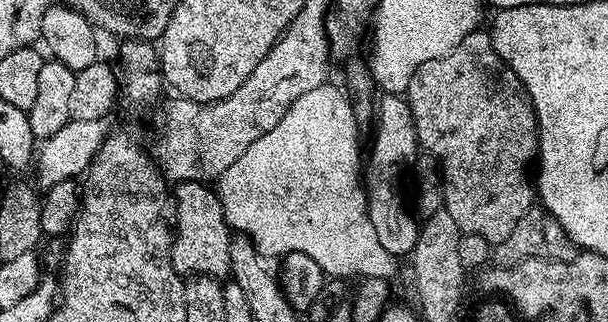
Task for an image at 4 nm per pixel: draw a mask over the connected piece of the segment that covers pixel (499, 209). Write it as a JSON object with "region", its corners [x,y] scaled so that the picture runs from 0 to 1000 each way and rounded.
{"region":[[[791,87],[773,99],[773,112],[760,121],[753,149],[747,149],[747,161],[740,161],[720,186],[707,186],[701,199],[694,199],[674,248],[668,314],[678,342],[689,463],[709,478],[724,506],[724,537],[730,559],[730,652],[740,658],[740,671],[747,671],[747,696],[753,696],[753,708],[762,724],[785,727],[811,758],[832,745],[832,733],[839,733],[845,696],[852,696],[852,683],[859,683],[859,671],[867,652],[877,649],[878,640],[878,578],[872,562],[872,540],[868,553],[868,500],[873,491],[877,500],[883,488],[885,407],[875,311],[870,304],[859,248],[852,248],[849,227],[816,168],[813,137],[806,124],[804,96]]]}

